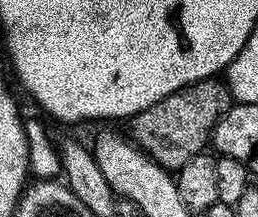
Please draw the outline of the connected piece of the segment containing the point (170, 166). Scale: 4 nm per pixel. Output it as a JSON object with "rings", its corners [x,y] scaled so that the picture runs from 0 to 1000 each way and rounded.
{"rings":[[[857,359],[783,364],[767,382],[702,401],[682,429],[574,484],[574,502],[508,530],[496,553],[496,622],[543,691],[589,719],[640,788],[682,797],[729,742],[744,742],[744,724],[802,691],[829,618],[829,581],[895,484],[891,406]]]}

